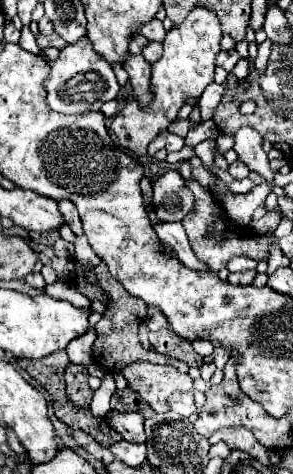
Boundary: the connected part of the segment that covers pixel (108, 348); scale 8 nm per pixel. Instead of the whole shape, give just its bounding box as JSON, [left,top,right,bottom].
[93,262,189,373]

